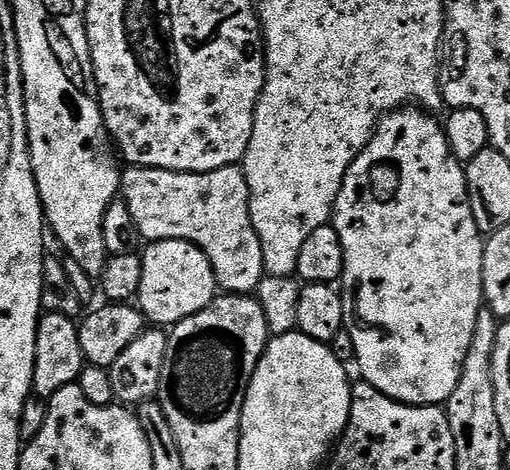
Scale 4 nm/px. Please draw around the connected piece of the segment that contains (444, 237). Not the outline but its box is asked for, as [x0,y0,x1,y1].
[332,106,486,402]

